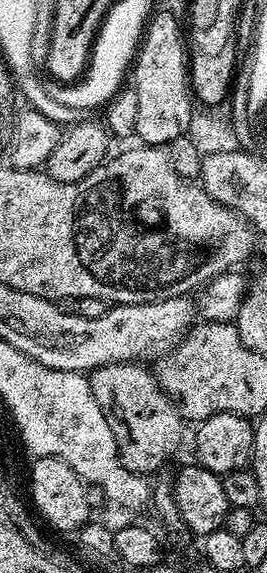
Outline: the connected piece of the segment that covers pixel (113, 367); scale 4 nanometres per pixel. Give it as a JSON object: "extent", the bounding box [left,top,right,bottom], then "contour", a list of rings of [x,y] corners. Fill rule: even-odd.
{"extent":[89,362,184,476],"contour":[[[137,362],[109,363],[106,367],[97,367],[89,372],[89,383],[92,396],[99,403],[108,425],[115,435],[115,443],[118,446],[119,461],[130,471],[138,475],[149,476],[149,471],[157,472],[162,462],[177,449],[182,443],[182,426],[184,420],[178,413],[173,401],[162,391],[162,386],[149,370],[146,371]]]}

